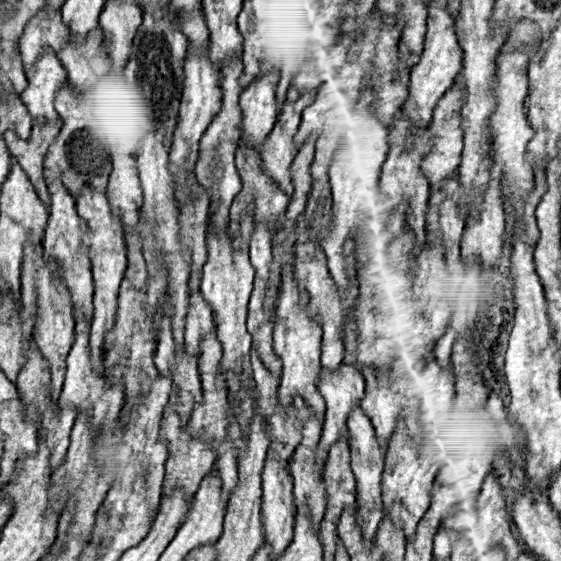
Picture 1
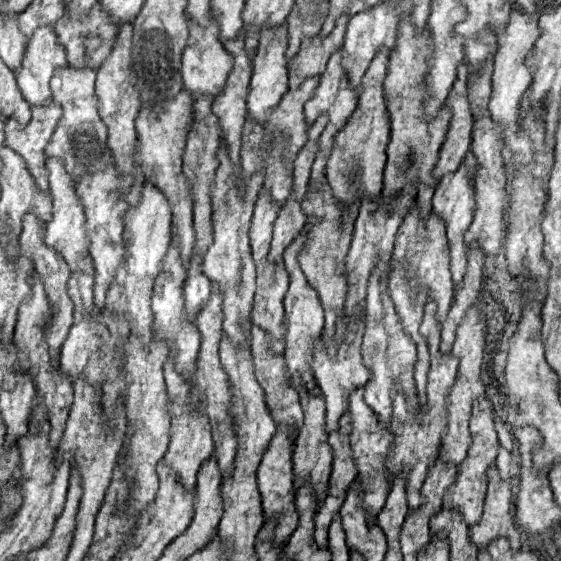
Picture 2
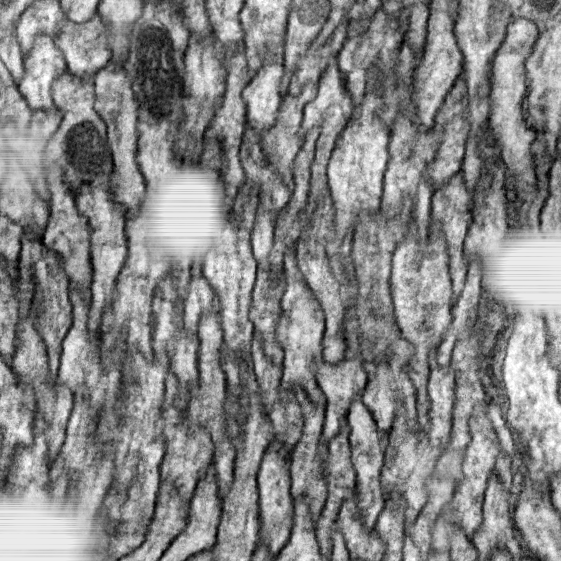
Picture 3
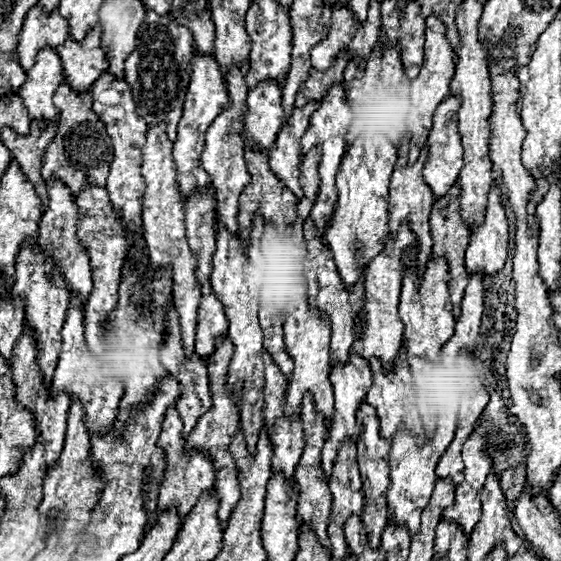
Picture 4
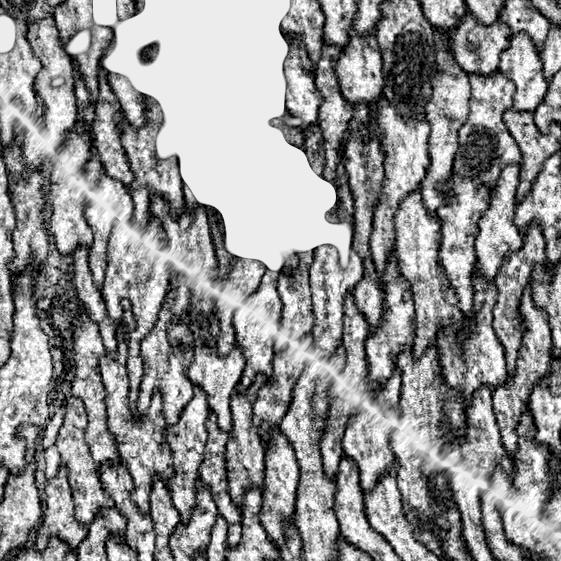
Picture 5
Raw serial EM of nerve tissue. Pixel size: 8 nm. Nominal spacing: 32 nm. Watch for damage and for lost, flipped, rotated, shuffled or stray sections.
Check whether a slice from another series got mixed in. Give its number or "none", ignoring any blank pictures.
none

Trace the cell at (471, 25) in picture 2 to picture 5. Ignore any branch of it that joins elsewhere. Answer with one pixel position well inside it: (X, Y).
(78, 19)

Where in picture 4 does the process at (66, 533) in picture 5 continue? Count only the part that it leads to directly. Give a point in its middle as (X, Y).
(494, 528)

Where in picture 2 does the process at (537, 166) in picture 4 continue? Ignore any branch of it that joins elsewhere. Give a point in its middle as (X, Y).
(556, 60)

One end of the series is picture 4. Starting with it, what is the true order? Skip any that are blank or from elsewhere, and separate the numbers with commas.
4, 1, 3, 5, 2

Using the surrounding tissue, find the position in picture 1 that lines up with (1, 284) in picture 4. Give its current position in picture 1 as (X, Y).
(7, 310)

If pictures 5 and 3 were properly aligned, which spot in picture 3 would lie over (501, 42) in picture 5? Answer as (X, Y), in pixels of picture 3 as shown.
(64, 38)

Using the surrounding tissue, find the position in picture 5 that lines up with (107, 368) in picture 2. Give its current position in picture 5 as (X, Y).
(458, 372)

